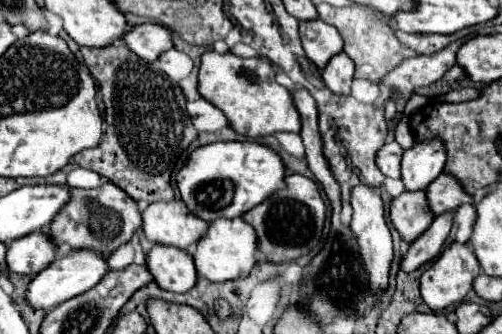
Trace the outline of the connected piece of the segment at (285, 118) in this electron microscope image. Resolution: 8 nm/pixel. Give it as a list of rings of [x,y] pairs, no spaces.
[[[214,50],[204,52],[198,90],[226,114],[230,126],[240,134],[258,138],[276,132],[300,132],[300,114],[292,102],[292,94],[276,82],[276,68],[264,58],[240,58],[232,52],[218,54]]]

